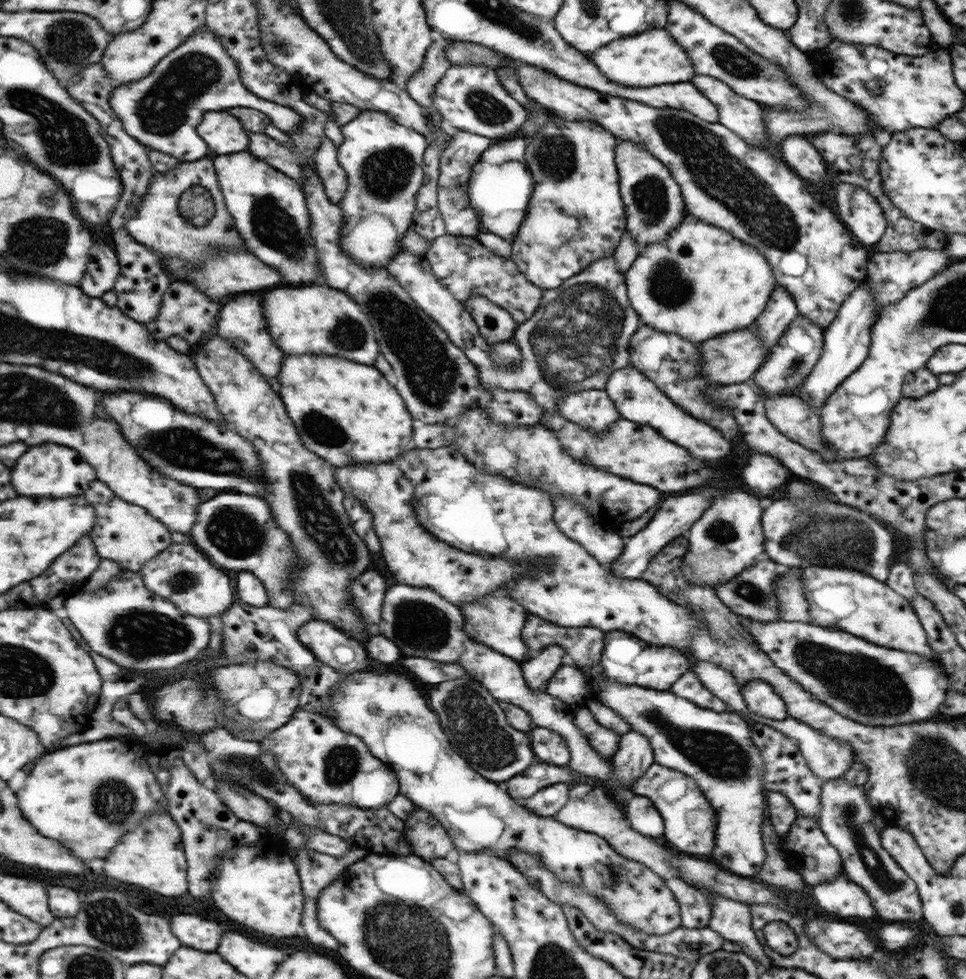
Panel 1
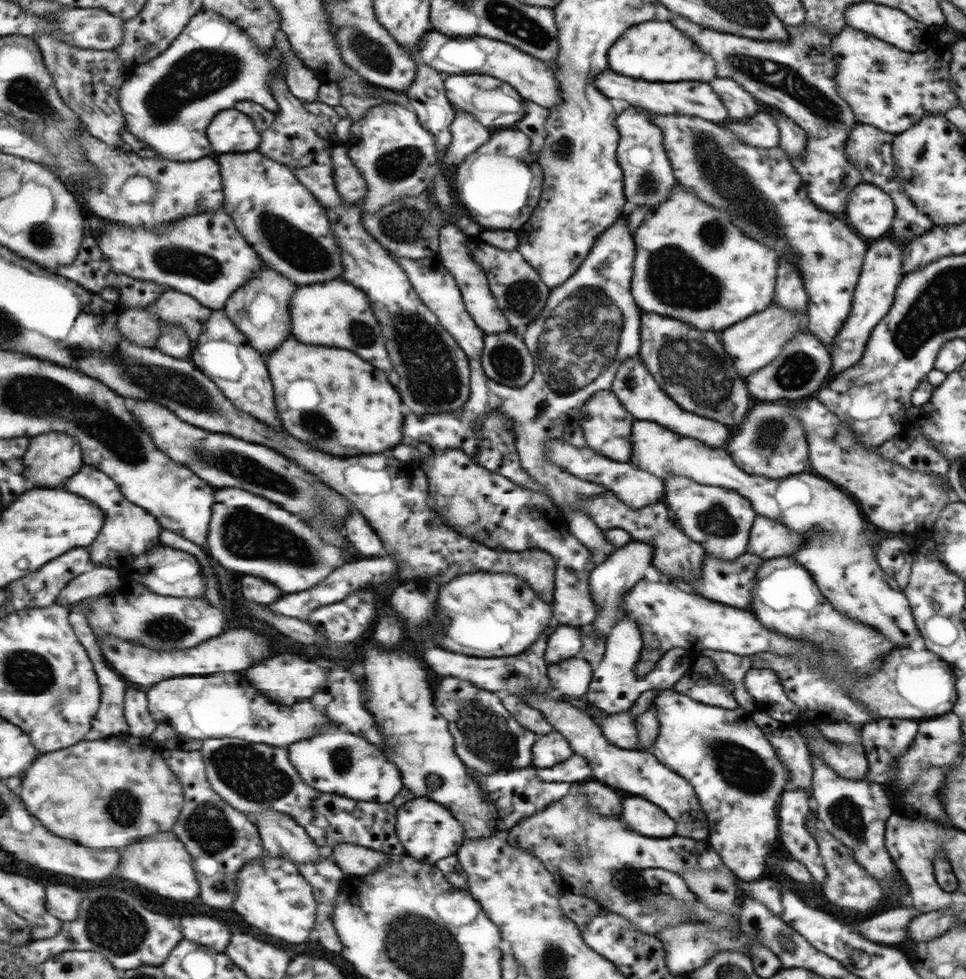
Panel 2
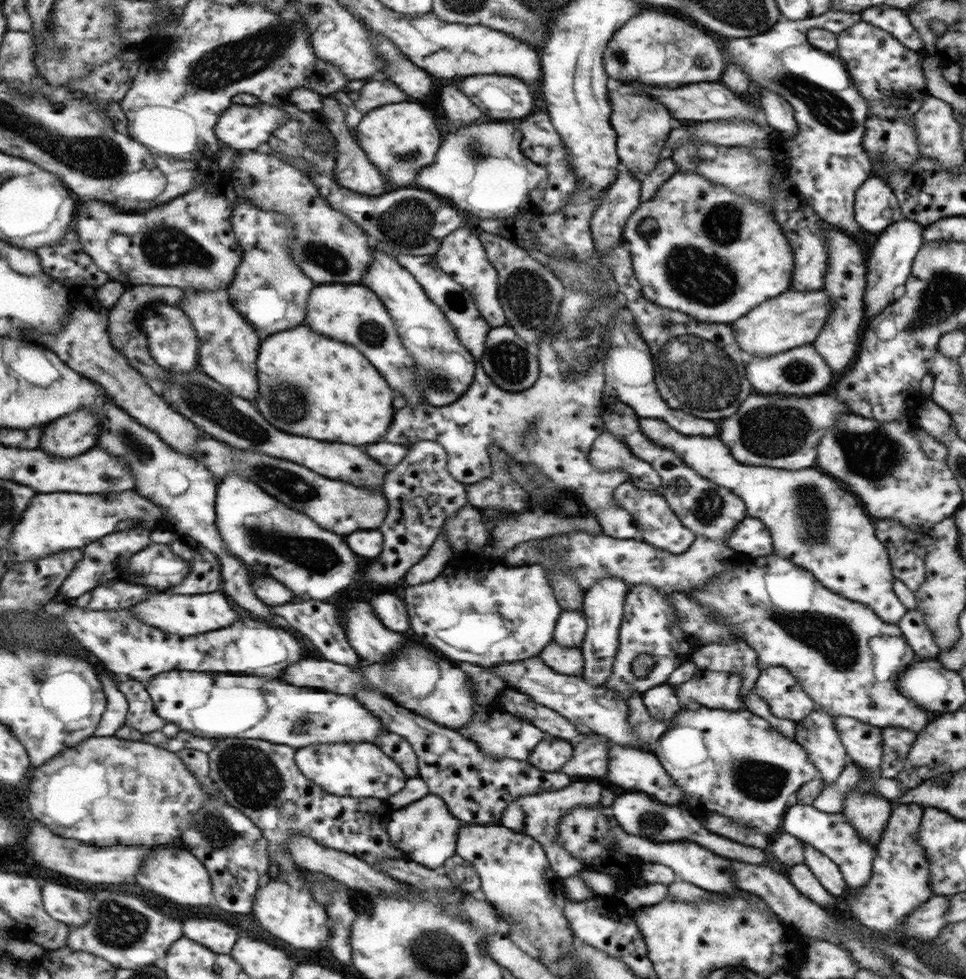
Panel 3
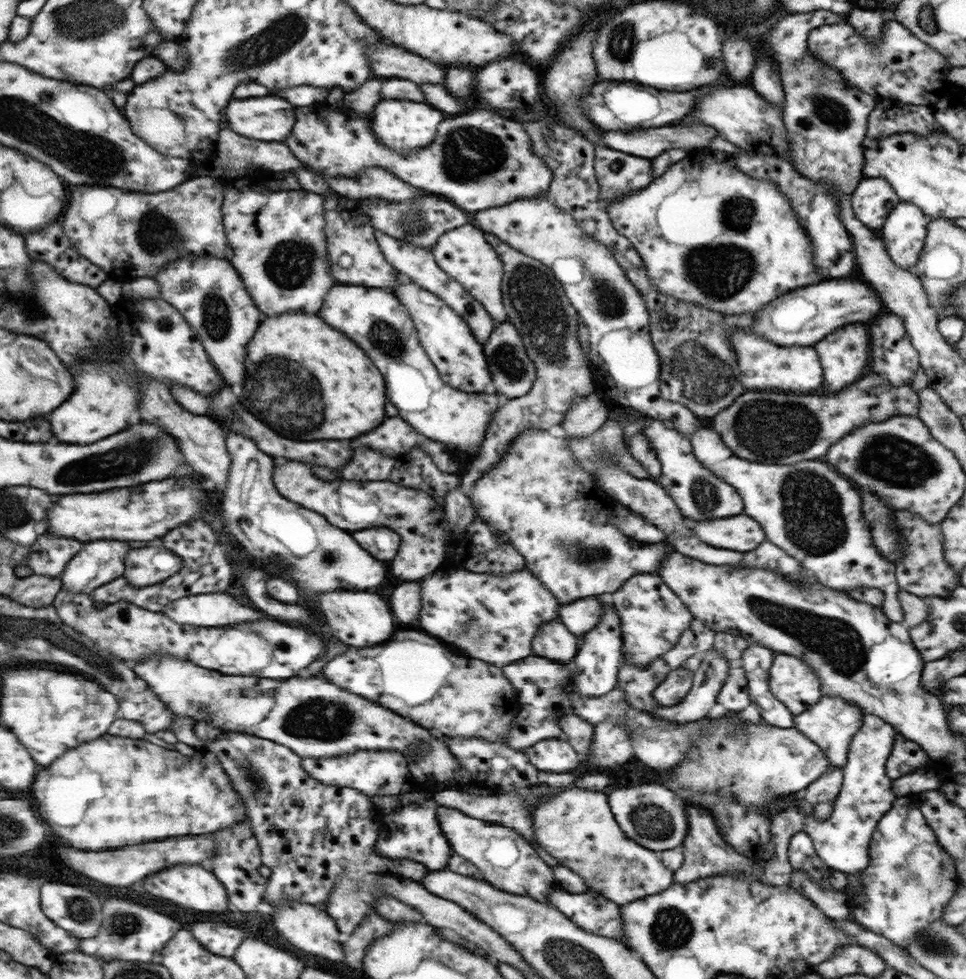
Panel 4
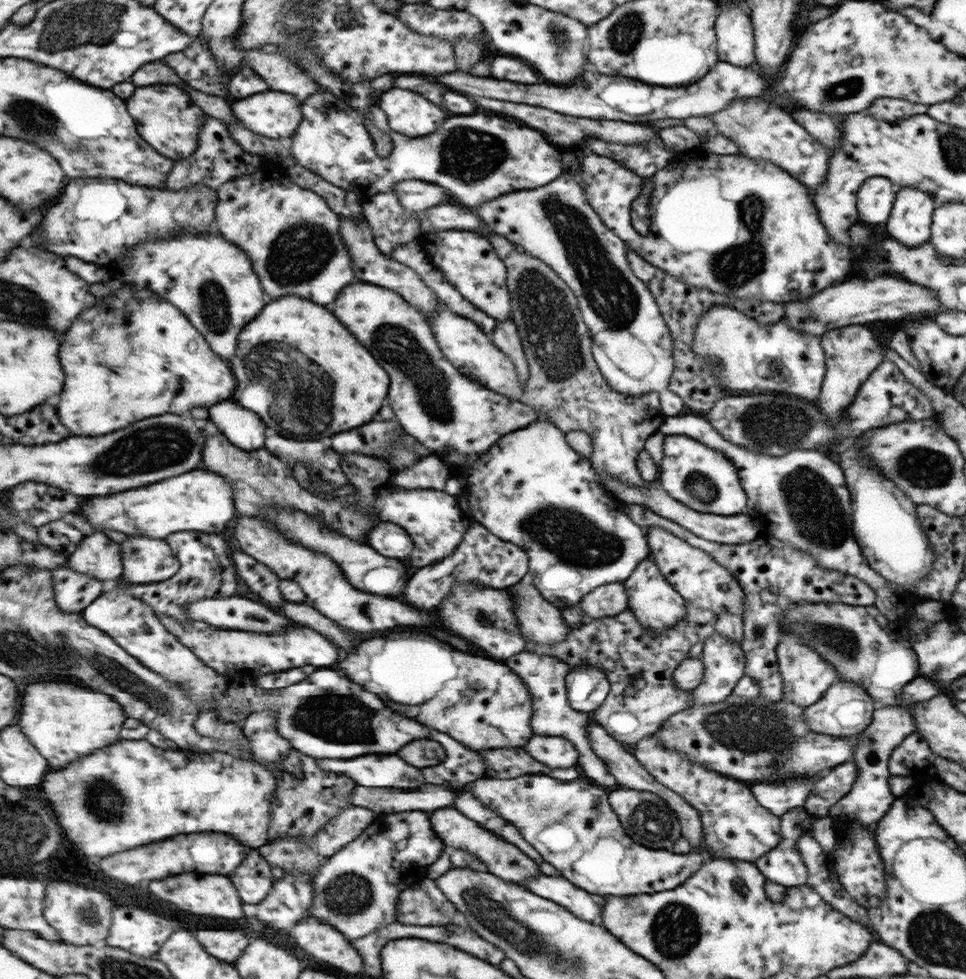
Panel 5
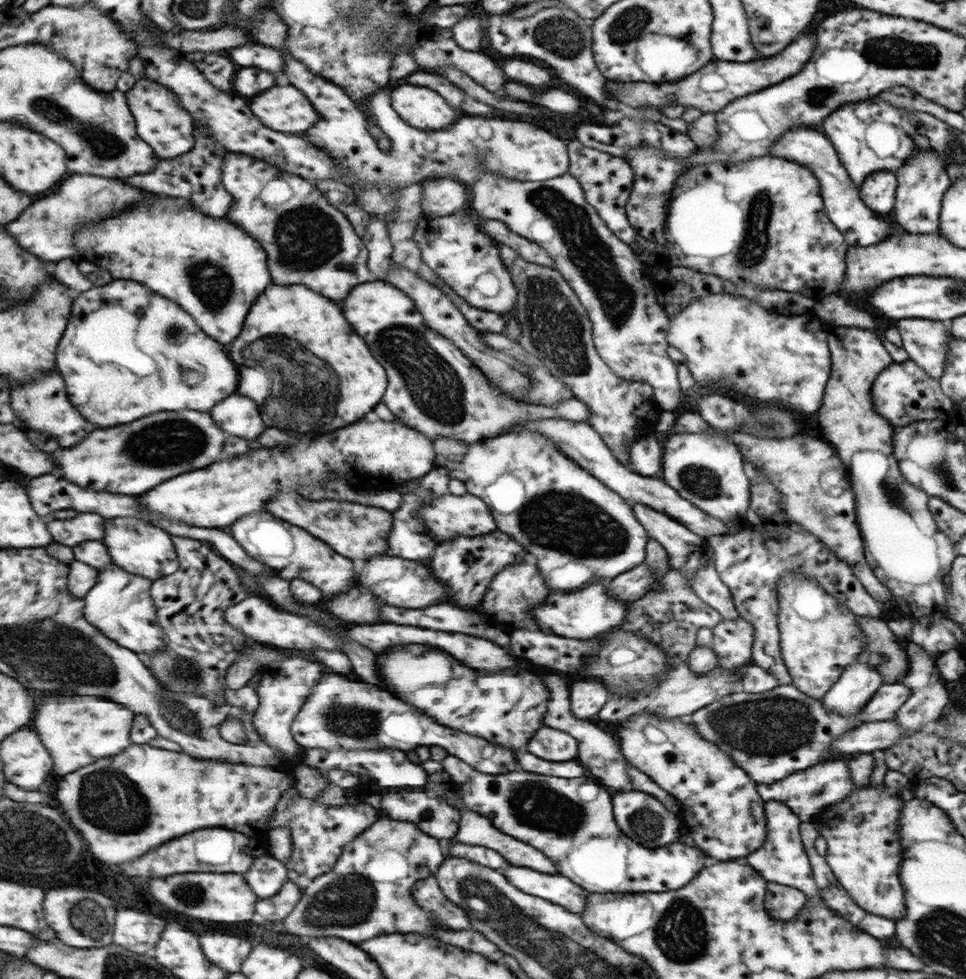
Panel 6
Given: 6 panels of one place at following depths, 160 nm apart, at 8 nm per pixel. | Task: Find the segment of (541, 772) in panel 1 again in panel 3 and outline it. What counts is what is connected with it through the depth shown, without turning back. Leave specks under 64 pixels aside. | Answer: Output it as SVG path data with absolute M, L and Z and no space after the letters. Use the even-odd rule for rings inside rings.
M592 734L591 737L580 738L583 742L575 744L577 752L573 752L573 760L569 760L558 772L575 778L603 777L608 770L608 750L606 744L609 742L601 734Z

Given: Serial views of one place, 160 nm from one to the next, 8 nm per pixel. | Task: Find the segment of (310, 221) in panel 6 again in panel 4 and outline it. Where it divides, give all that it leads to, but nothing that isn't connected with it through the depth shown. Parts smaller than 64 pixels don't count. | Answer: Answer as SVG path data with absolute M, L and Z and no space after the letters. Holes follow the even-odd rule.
M243 178L230 181L225 186L224 225L228 232L231 261L240 272L249 294L256 302L263 318L281 316L285 312L309 312L321 310L329 290L339 284L329 272L327 237L325 227L325 196L305 189L273 192L265 188L245 186Z

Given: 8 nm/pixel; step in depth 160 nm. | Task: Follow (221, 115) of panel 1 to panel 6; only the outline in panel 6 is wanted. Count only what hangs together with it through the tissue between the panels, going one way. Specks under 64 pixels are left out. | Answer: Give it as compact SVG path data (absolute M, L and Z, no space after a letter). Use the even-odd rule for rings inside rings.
M287 83L287 86L275 86L263 92L261 96L253 98L251 104L253 112L267 128L303 134L311 130L320 117L312 101L305 96L299 88Z

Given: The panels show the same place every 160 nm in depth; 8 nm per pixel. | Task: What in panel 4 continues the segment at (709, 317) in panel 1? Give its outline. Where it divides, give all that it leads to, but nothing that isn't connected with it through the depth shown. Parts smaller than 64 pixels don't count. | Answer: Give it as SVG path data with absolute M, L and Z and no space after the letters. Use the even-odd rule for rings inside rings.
M685 157L652 182L625 192L606 208L611 223L639 253L652 285L665 296L699 304L707 310L741 314L754 312L778 296L820 281L812 263L812 245L784 193L770 180L759 180L728 162L701 166Z

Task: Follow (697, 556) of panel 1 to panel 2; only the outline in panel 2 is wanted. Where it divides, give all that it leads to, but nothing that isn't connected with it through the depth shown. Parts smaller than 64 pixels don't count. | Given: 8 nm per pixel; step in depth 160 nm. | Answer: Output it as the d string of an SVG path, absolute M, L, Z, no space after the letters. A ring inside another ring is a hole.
M667 475L664 481L665 503L680 531L697 544L706 554L721 560L733 560L749 547L750 531L757 518L753 504L744 496L725 488L709 488L681 476Z

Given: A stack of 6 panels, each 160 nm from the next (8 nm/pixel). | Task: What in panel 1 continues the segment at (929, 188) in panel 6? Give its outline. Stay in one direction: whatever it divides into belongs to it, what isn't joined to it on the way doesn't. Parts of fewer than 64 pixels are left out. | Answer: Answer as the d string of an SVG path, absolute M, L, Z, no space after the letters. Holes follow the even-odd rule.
M868 280L860 284L847 299L841 303L835 318L823 329L823 351L811 374L804 379L803 386L795 393L811 409L819 410L854 371L858 371L868 359L868 348L871 346L871 330L877 316L876 300L868 288Z

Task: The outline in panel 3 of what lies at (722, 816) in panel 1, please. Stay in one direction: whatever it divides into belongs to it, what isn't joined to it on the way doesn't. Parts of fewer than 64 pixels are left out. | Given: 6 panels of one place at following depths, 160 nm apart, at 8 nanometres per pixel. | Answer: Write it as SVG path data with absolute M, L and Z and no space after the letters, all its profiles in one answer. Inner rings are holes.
M682 707L672 717L668 730L653 743L652 753L669 778L689 796L690 803L697 802L705 813L714 812L741 827L753 828L767 839L780 831L783 814L793 803L795 792L818 776L815 765L795 738L785 738L767 721L745 710Z

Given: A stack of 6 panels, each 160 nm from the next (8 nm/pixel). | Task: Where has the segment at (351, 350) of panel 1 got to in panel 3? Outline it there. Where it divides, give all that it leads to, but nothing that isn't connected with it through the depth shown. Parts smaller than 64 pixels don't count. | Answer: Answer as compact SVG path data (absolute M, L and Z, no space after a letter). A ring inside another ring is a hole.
M317 284L308 302L309 312L304 324L333 340L341 340L345 344L353 344L353 348L361 348L361 352L365 352L365 356L369 356L369 360L373 360L373 364L377 364L377 368L385 372L385 380L393 384L393 390L401 390L405 400L409 400L407 405L427 404L414 382L412 368L415 365L409 357L408 349L397 337L384 304L381 304L372 289L361 284Z

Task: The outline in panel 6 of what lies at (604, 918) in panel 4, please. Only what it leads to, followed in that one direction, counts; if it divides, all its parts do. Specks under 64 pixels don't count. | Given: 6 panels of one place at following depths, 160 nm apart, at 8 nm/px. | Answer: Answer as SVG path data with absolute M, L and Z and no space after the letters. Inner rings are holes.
M509 866L503 876L513 882L512 885L521 892L561 905L569 912L580 914L586 907L588 892L580 885L573 884L567 877L539 874L536 870L521 866Z

